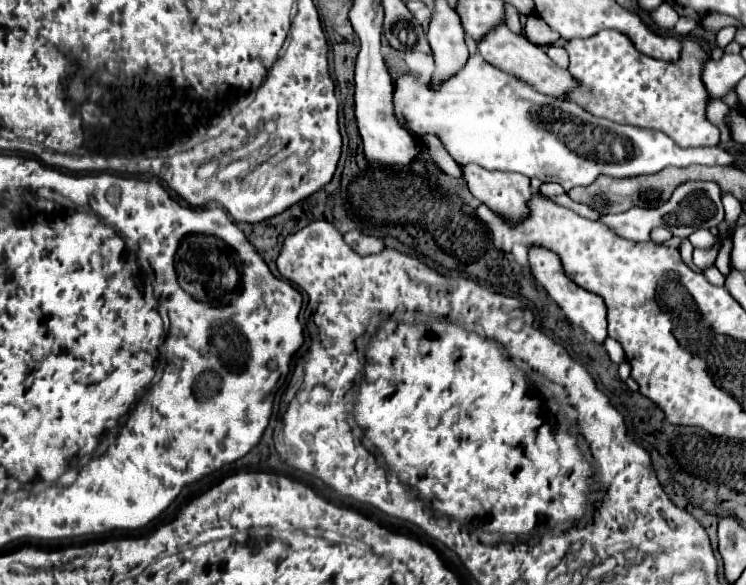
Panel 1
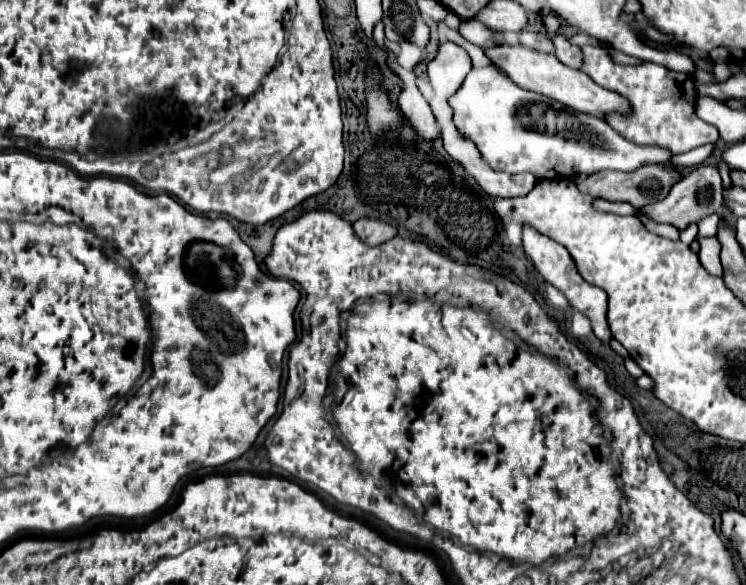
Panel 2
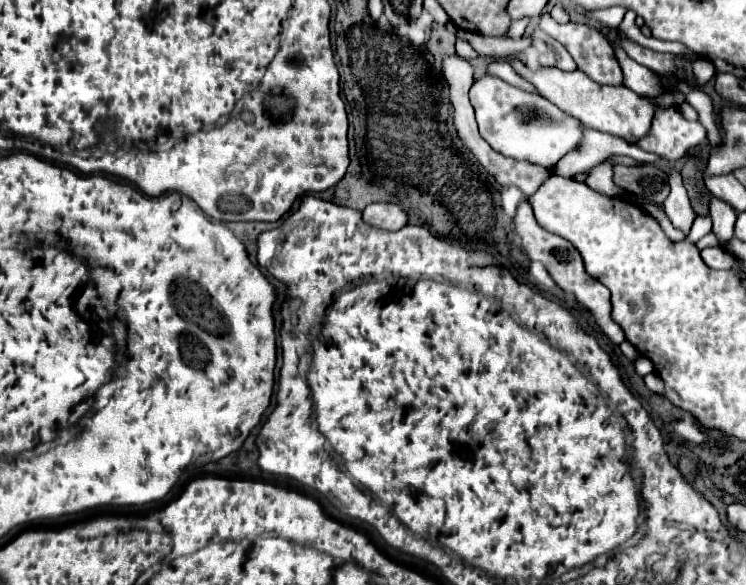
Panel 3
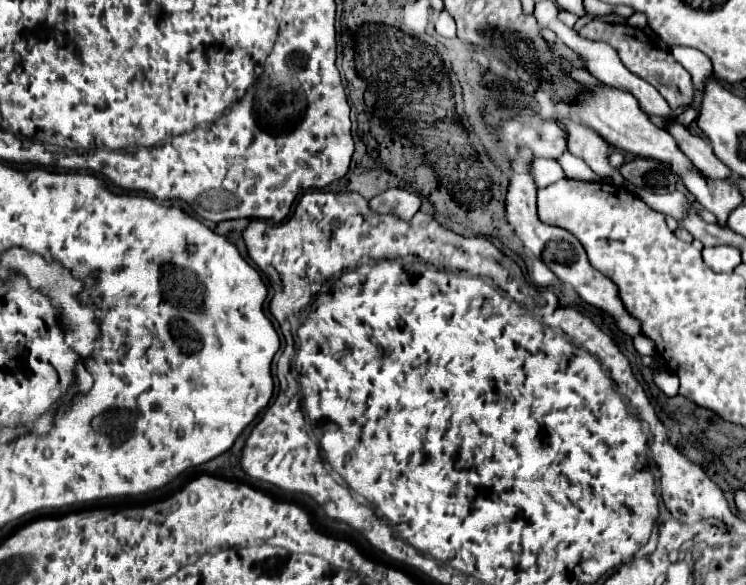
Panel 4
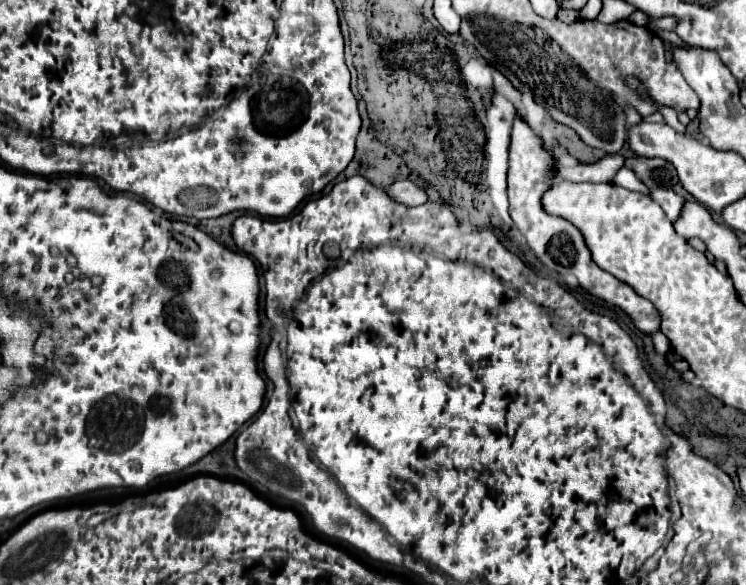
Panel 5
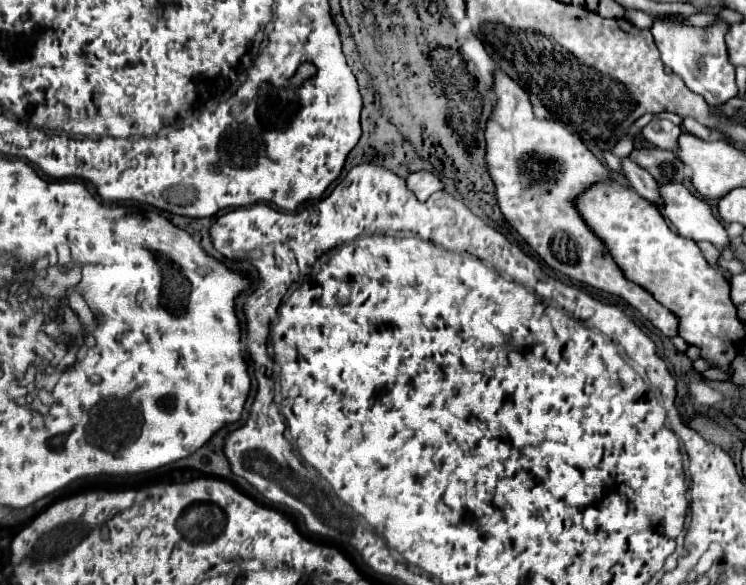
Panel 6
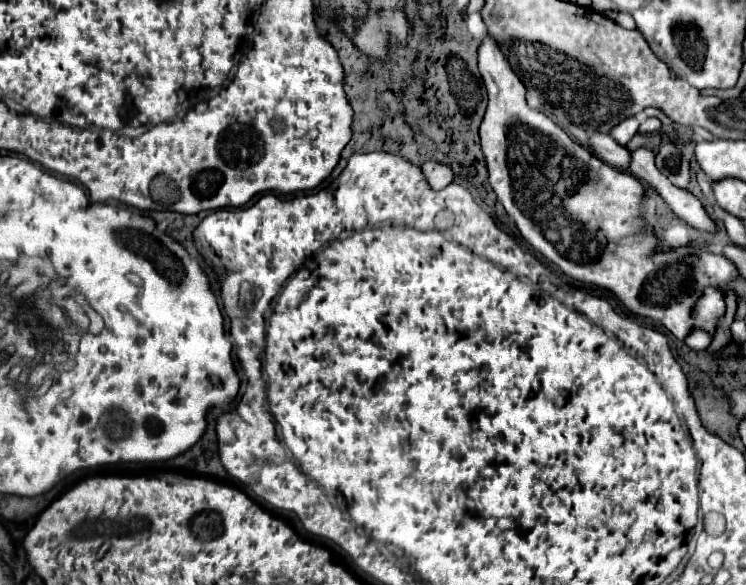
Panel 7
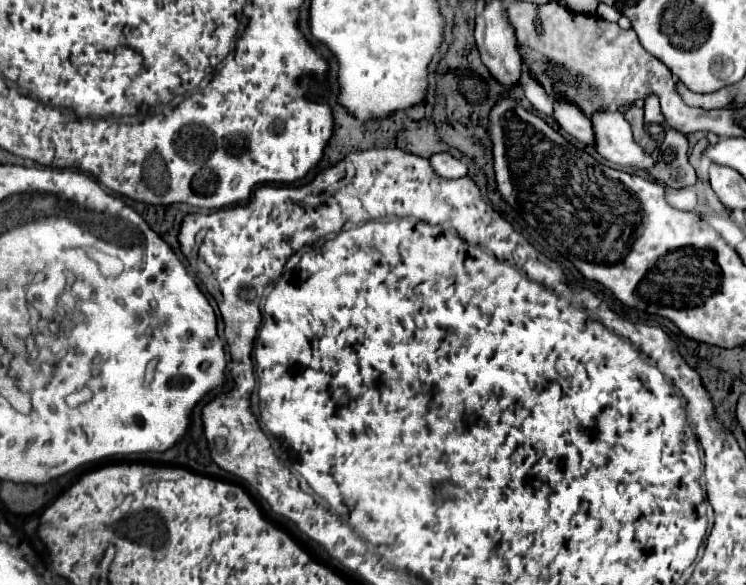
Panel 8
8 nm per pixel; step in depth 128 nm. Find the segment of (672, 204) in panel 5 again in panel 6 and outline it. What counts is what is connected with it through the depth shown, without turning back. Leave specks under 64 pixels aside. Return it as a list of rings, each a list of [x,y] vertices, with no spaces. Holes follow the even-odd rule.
[[[624,158],[622,166],[624,166],[626,178],[632,184],[632,188],[636,188],[636,192],[644,200],[648,200],[650,204],[654,204],[656,208],[664,208],[664,200],[660,196],[660,186],[656,186],[656,180],[652,180],[652,176],[646,170],[642,170],[634,162],[630,162],[630,158]]]

